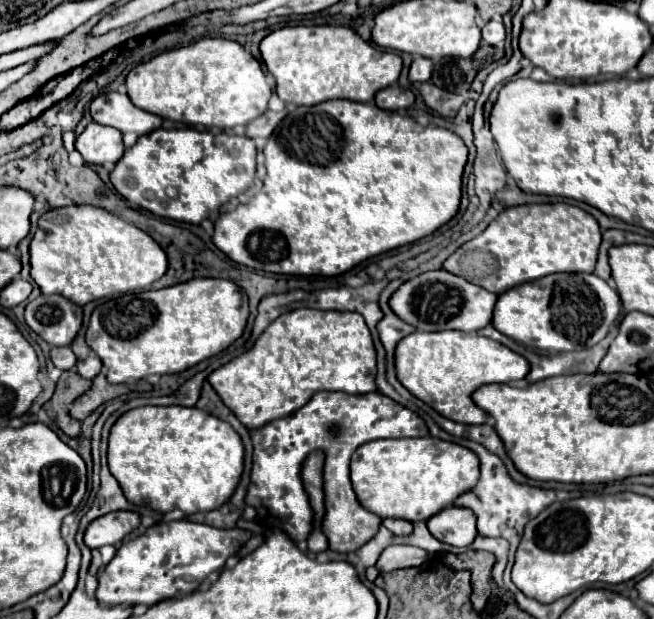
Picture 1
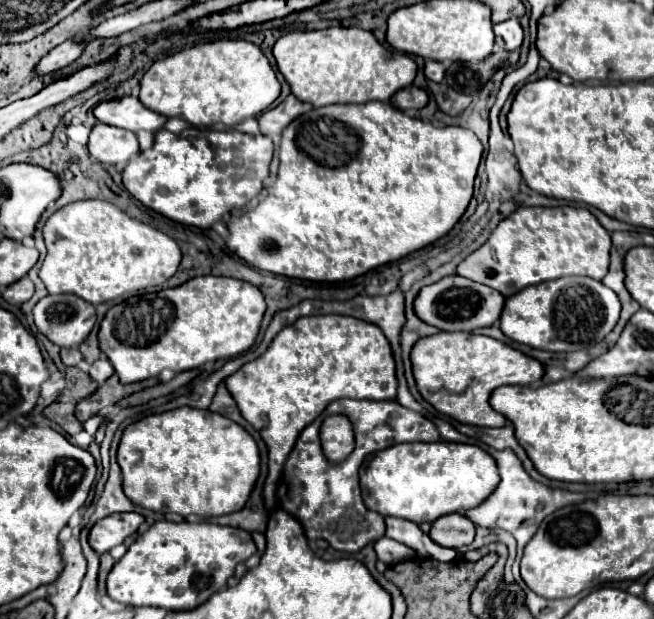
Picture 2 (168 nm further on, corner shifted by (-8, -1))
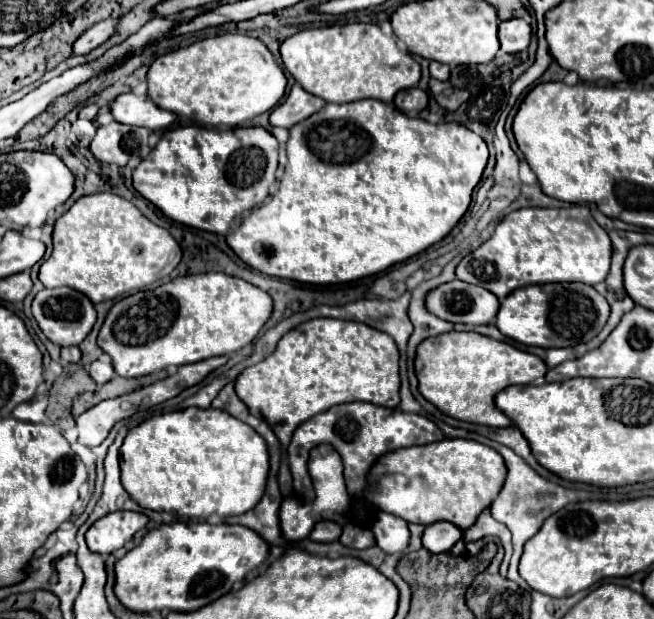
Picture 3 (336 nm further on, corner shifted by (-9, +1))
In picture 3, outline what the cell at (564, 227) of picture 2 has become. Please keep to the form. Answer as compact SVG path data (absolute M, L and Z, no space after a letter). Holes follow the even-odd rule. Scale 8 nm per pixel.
M587 205L567 209L519 209L509 213L495 229L493 237L471 251L457 265L457 279L479 285L499 299L525 285L545 283L585 283L605 281L611 263L611 241L607 231L593 219Z

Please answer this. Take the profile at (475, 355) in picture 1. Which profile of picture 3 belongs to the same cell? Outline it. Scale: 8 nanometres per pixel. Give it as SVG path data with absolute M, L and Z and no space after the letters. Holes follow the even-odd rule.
M451 331L429 337L419 345L415 357L415 373L419 379L421 395L445 415L487 427L507 427L511 421L495 407L495 395L509 385L533 383L547 373L547 367L537 355L519 351L509 343L473 331Z

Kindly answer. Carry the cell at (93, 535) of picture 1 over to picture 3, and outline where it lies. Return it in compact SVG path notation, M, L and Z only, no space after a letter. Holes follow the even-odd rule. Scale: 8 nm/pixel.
M115 511L99 521L95 521L89 531L85 533L87 547L95 553L109 555L115 549L121 549L127 541L133 539L133 535L141 529L145 529L149 523L149 517L135 511Z

